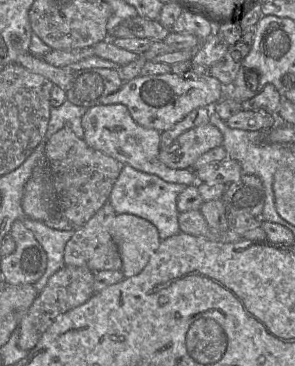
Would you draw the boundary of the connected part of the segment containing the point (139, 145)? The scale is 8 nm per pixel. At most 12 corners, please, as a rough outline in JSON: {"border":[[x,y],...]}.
{"border":[[97,104],[82,116],[88,146],[185,186],[193,169],[159,160],[160,132],[125,105]]}

